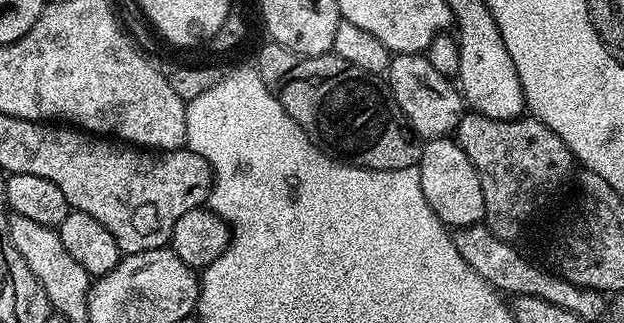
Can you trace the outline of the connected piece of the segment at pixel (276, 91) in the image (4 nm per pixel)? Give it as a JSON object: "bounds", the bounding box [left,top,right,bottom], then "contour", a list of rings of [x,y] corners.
{"bounds":[257,43,422,171],"contour":[[[276,43],[268,44],[257,53],[257,74],[273,92],[275,99],[279,99],[283,111],[287,111],[287,115],[295,119],[297,126],[322,149],[334,158],[357,165],[361,169],[391,171],[411,167],[420,162],[422,142],[406,125],[405,116],[399,111],[388,84],[380,76],[363,71],[359,67],[351,67],[347,59],[337,56],[332,51],[318,57],[300,57],[287,47]]]}

